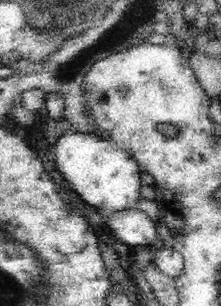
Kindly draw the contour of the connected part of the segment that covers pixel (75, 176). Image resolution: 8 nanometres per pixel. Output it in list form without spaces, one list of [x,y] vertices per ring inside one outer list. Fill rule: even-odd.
[[[69,129],[54,141],[54,150],[56,170],[69,183],[72,193],[77,193],[85,203],[93,205],[93,211],[99,206],[109,211],[136,208],[135,204],[141,198],[141,171],[135,161],[129,159],[129,154],[117,149],[113,141]]]

